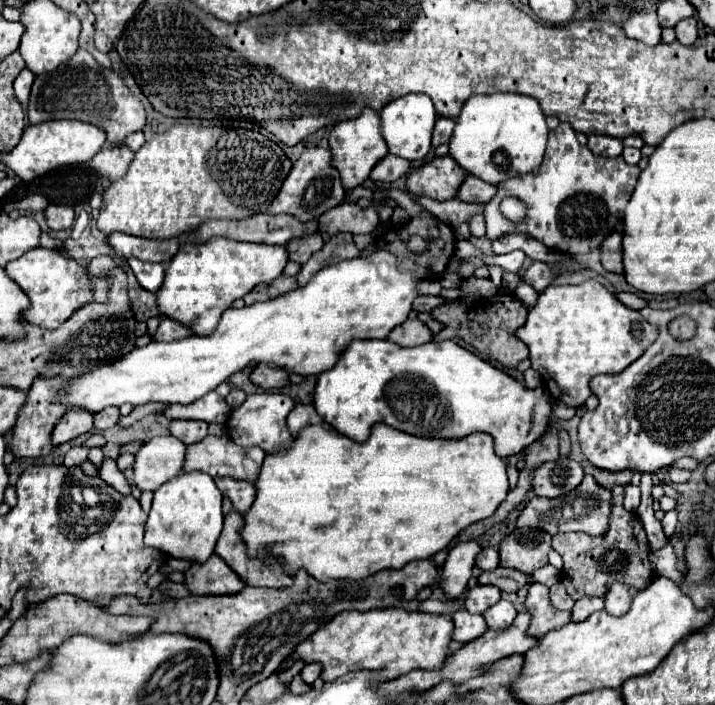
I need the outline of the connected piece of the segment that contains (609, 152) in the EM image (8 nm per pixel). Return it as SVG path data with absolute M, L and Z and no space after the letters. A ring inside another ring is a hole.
M591 134L587 148L589 148L595 156L615 158L615 156L621 156L621 152L623 152L623 142L621 142L619 138L613 138L613 136Z

